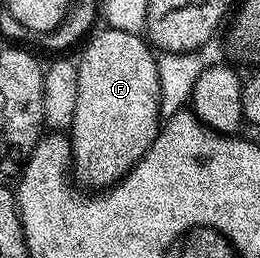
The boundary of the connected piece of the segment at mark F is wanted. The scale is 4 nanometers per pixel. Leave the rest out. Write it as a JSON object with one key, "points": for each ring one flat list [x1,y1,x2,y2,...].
{"points":[[106,26,104,30,101,32,98,30,88,36,87,42,80,48,82,49,81,59,76,60,79,73,79,98,75,101,75,121,71,128,71,175,85,189,108,189,113,184,120,183,123,176,149,152,151,145,157,139,157,132,163,126,161,102,159,101,159,71,154,48,138,33,127,33,123,29,115,29,110,26]]}

